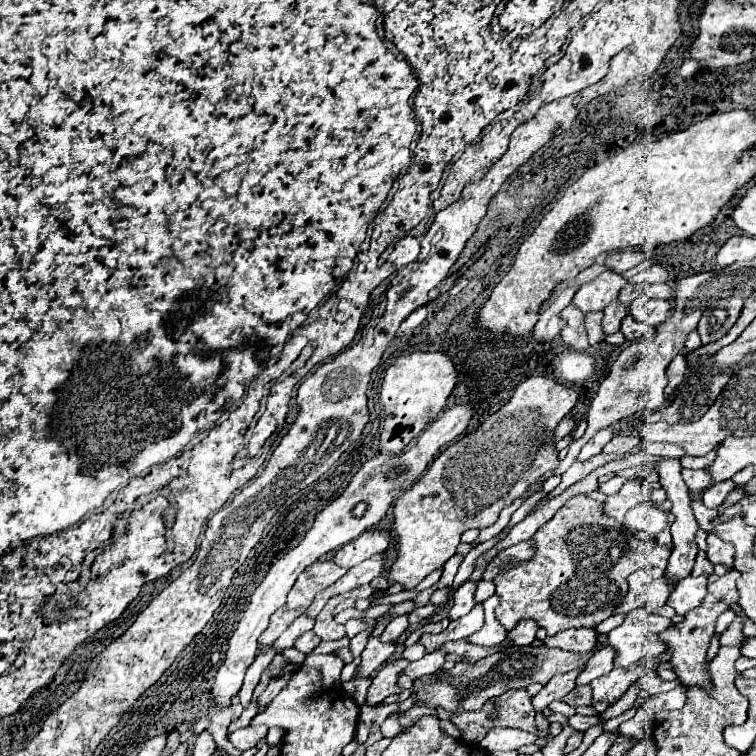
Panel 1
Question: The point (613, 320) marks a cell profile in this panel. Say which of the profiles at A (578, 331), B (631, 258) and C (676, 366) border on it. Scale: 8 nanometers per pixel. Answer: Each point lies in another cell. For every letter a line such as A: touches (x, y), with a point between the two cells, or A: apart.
A: apart
B: apart
C: apart

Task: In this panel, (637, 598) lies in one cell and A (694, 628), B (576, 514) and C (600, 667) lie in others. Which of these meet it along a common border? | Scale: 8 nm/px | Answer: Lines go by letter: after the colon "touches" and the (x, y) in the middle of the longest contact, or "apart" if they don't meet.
A: apart
B: touches (627, 590)
C: apart

